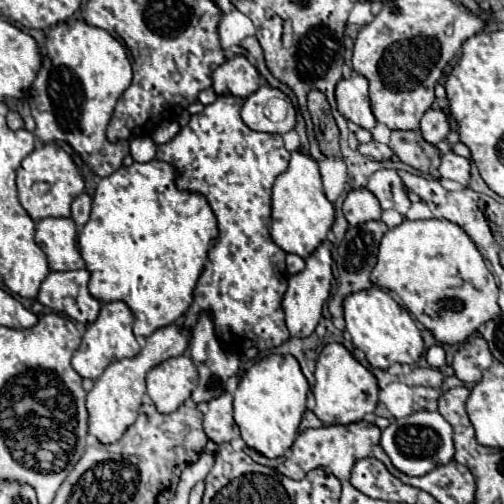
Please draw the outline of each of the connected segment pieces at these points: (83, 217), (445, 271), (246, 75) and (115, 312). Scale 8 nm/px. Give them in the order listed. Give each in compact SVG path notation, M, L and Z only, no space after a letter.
M81 193L71 205L71 217L79 227L83 227L89 215L91 215L91 197L87 193Z
M405 219L395 229L389 229L379 243L371 281L399 295L409 313L415 315L439 343L447 345L465 341L479 325L501 311L497 305L499 287L483 255L459 225L445 219Z
M235 55L221 63L213 75L213 91L217 95L235 95L235 97L249 97L259 89L261 75L257 67L245 57L245 55Z
M123 301L103 303L97 319L85 327L81 347L77 349L77 353L71 359L73 369L81 377L89 377L89 379L95 381L95 379L101 377L101 373L105 371L105 367L111 361L119 361L123 357L133 357L135 353L139 353L141 347L139 347L139 343L137 343L131 327L133 327L133 313L131 313L131 309Z

